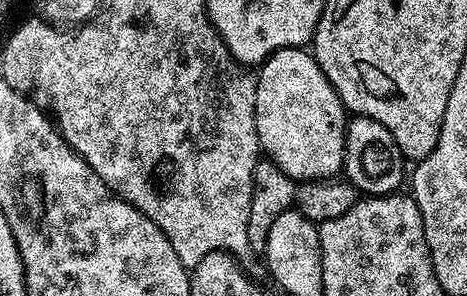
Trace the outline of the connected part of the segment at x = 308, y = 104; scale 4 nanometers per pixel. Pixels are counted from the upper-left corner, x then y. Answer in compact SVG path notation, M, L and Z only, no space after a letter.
M285 46L261 63L255 74L257 95L255 96L255 128L257 145L264 157L279 167L294 182L319 182L336 178L345 164L345 127L347 111L337 90L327 80L323 68L308 49Z

